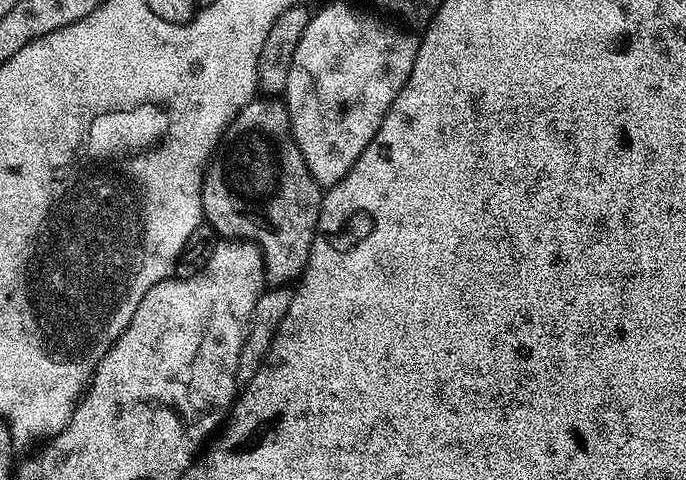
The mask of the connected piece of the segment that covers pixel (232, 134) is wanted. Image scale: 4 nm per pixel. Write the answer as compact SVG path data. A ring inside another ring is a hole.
M253 98L229 122L224 137L208 161L202 186L202 210L206 224L219 229L225 237L255 245L264 259L265 281L272 286L288 286L308 265L308 255L320 227L323 201L320 183L314 174L310 174L310 166L306 166L306 158L302 158L302 150L298 150L298 142L292 137L287 103L280 98Z

